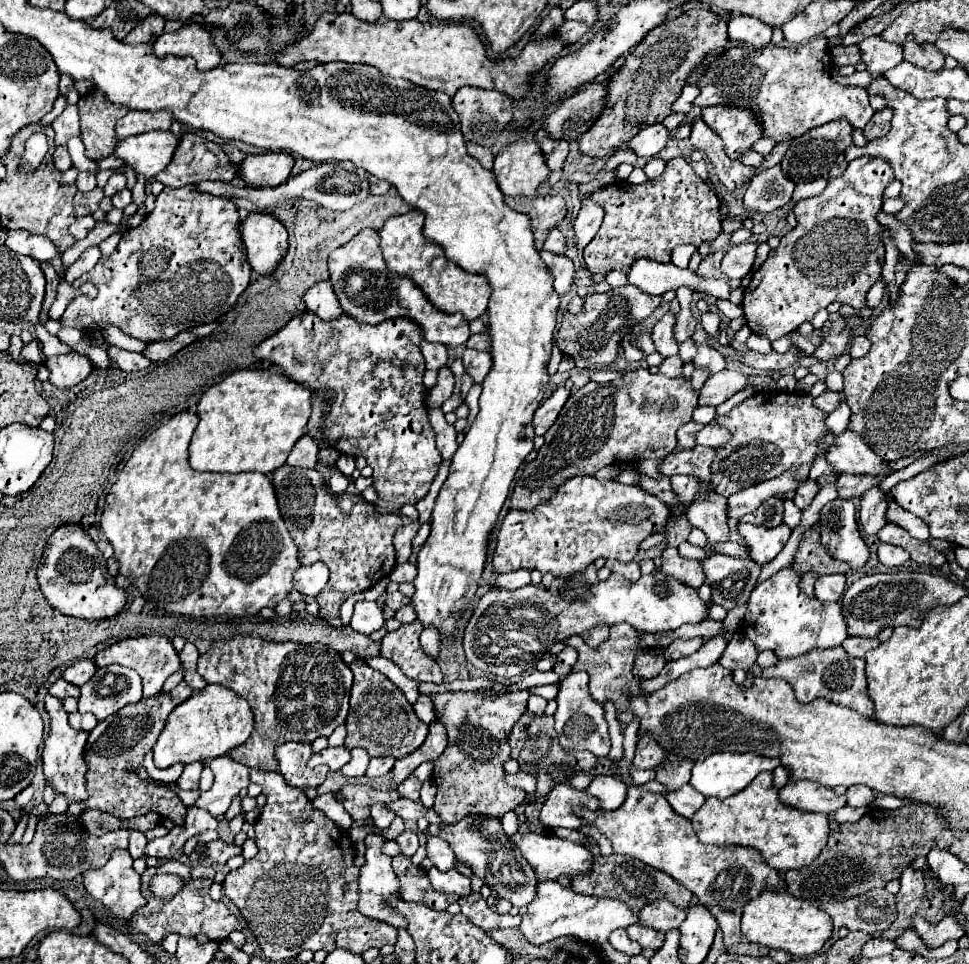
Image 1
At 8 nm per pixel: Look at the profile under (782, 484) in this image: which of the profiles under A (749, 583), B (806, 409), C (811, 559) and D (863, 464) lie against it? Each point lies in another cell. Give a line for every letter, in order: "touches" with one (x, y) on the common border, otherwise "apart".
A: apart
B: touches (767, 480)
C: apart
D: apart

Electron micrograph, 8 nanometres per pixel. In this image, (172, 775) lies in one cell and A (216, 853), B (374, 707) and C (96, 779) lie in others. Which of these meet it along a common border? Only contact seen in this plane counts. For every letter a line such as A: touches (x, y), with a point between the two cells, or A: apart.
A: apart
B: apart
C: touches (160, 782)

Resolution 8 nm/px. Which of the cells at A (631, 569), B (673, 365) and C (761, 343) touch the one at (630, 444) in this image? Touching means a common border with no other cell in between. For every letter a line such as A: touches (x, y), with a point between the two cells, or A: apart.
A: apart
B: touches (669, 376)
C: apart

